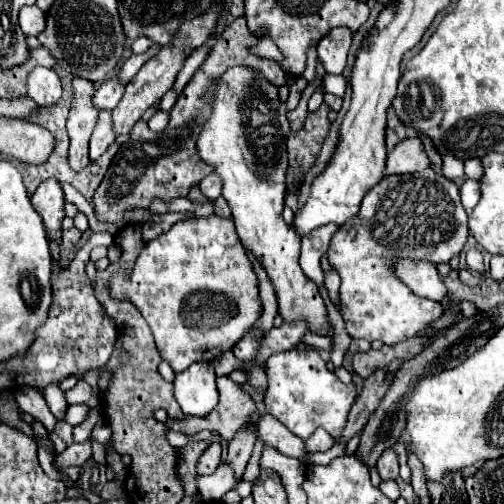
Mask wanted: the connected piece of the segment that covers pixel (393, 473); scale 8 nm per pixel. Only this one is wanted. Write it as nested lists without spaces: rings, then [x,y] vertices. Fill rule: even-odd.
[[[392,448],[384,450],[384,454],[378,458],[376,470],[382,480],[396,480],[398,478],[398,458]]]

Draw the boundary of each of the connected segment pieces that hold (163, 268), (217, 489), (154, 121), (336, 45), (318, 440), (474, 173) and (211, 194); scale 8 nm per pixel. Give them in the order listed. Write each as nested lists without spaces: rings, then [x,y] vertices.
[[[216,214],[208,218],[180,220],[168,232],[150,240],[136,258],[134,272],[130,276],[112,276],[110,290],[114,296],[130,300],[140,310],[152,330],[160,356],[174,368],[174,372],[182,372],[188,364],[200,360],[212,362],[220,354],[228,352],[232,344],[240,340],[244,328],[250,328],[262,314],[258,280],[236,234],[234,222],[218,218]]]
[[[220,464],[218,470],[208,476],[196,474],[196,486],[204,502],[218,502],[228,490],[236,486],[236,478],[232,476],[232,470],[226,464]]]
[[[160,110],[158,114],[154,114],[154,116],[150,118],[148,126],[150,126],[150,130],[154,130],[154,132],[162,132],[162,130],[168,126],[168,114]]]
[[[344,26],[332,28],[318,42],[318,58],[322,60],[328,74],[342,74],[342,70],[346,66],[350,42],[352,42],[352,32]]]
[[[318,430],[308,440],[304,440],[306,452],[326,452],[332,446],[334,446],[334,438],[328,436],[328,432],[324,432],[324,430]]]
[[[472,158],[472,160],[466,160],[464,162],[464,172],[468,178],[474,178],[474,180],[480,180],[482,174],[484,174],[484,168],[482,168],[482,162],[478,158]]]
[[[210,174],[206,176],[202,182],[200,182],[200,190],[206,198],[210,200],[216,200],[220,196],[220,178],[216,174]]]

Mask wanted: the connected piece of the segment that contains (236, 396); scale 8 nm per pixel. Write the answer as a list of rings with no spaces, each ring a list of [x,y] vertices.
[[[218,378],[220,402],[206,416],[186,416],[184,420],[166,420],[166,426],[182,434],[198,434],[202,430],[215,431],[225,440],[230,441],[238,429],[247,423],[256,412],[254,400],[240,390],[230,378]]]

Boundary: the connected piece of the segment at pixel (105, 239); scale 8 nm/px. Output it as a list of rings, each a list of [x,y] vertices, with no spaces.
[[[92,232],[88,242],[82,246],[82,248],[94,248],[94,246],[110,246],[114,242],[114,236],[108,234],[108,232]]]

